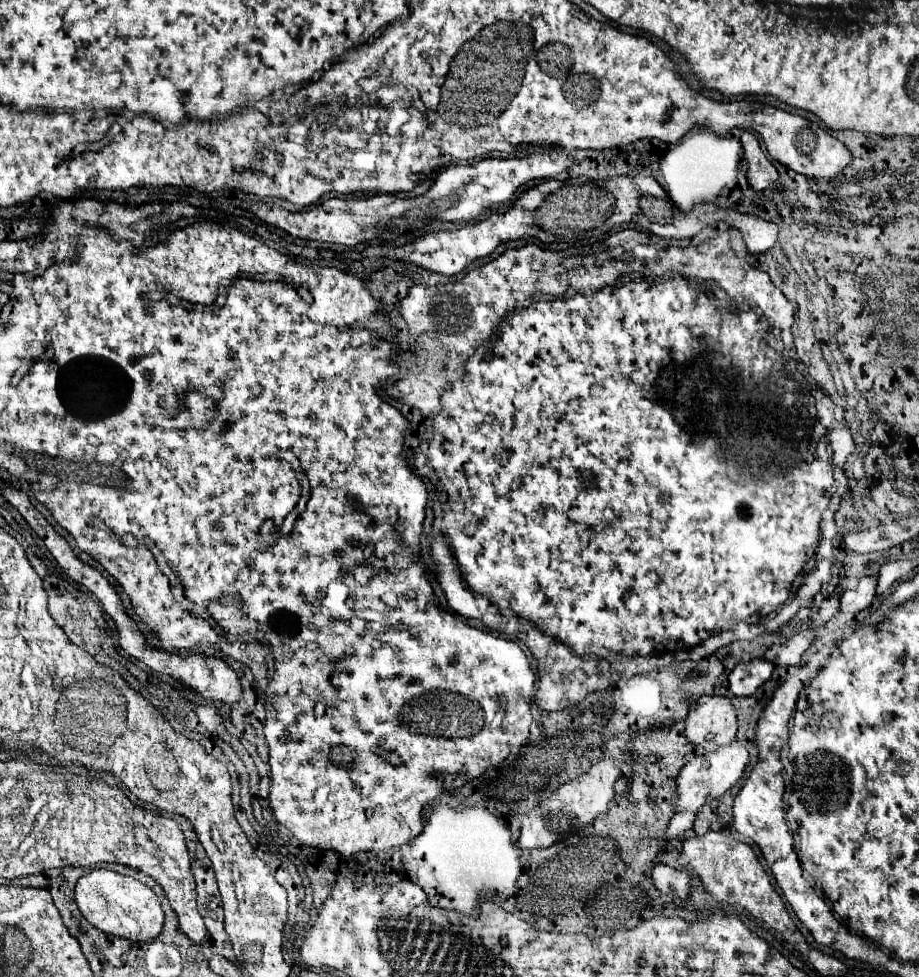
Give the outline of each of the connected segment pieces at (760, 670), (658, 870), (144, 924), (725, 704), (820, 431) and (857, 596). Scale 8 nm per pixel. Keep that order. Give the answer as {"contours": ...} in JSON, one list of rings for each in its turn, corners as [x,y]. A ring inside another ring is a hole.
{"contours":[[[[764,658],[738,664],[728,678],[730,692],[734,696],[752,696],[772,676],[772,672],[774,664]]],[[[658,864],[652,870],[652,880],[654,880],[654,886],[664,894],[678,896],[682,900],[690,896],[692,876],[684,870],[676,870],[676,868],[670,868],[666,864]]],[[[92,870],[88,876],[78,880],[76,902],[86,920],[90,920],[92,926],[98,926],[98,930],[104,930],[106,934],[146,942],[162,932],[164,912],[156,894],[146,884],[130,876],[112,870]]],[[[728,696],[698,698],[690,706],[684,722],[686,738],[704,750],[714,750],[718,746],[734,742],[736,738],[736,710]]],[[[626,228],[626,230],[620,230],[620,232],[614,232],[614,234],[612,234],[612,232],[606,232],[606,236],[604,236],[604,240],[602,240],[602,242],[594,242],[594,244],[588,244],[588,246],[580,246],[580,244],[574,244],[574,246],[572,246],[572,248],[564,248],[564,250],[558,250],[558,252],[556,252],[556,250],[542,250],[542,248],[540,248],[540,246],[536,246],[536,244],[528,244],[528,246],[524,246],[524,248],[518,248],[518,250],[506,250],[506,252],[504,252],[504,254],[502,254],[502,256],[498,256],[498,258],[496,258],[496,260],[492,260],[492,262],[488,262],[488,264],[486,264],[486,266],[482,266],[482,268],[476,268],[476,270],[470,270],[470,272],[468,272],[468,274],[466,274],[466,276],[464,276],[464,278],[462,278],[462,280],[454,280],[454,282],[448,282],[448,284],[443,284],[443,285],[439,285],[439,286],[437,286],[437,287],[436,287],[436,286],[412,286],[412,288],[410,288],[410,292],[408,292],[408,296],[406,296],[406,298],[402,298],[402,304],[400,304],[400,314],[402,314],[402,318],[404,318],[404,320],[406,320],[406,324],[408,324],[408,330],[410,330],[410,358],[408,358],[408,364],[406,364],[406,374],[404,374],[404,378],[402,378],[402,380],[396,380],[396,382],[394,382],[394,384],[388,384],[388,386],[384,386],[384,392],[386,392],[386,394],[388,394],[388,396],[390,396],[390,398],[394,398],[394,400],[398,400],[398,402],[402,402],[402,404],[408,404],[408,406],[412,406],[412,408],[418,408],[418,410],[420,410],[420,412],[422,412],[422,416],[424,416],[424,418],[428,418],[428,416],[434,416],[434,414],[436,414],[436,412],[438,412],[438,410],[440,410],[440,400],[442,400],[442,410],[440,410],[440,412],[438,412],[438,414],[436,414],[436,416],[434,416],[434,418],[432,418],[432,422],[434,422],[434,432],[432,432],[432,440],[430,440],[430,446],[428,446],[428,454],[426,454],[426,457],[425,457],[425,455],[424,455],[424,454],[423,454],[423,453],[421,453],[421,452],[419,452],[419,451],[417,451],[417,452],[415,452],[415,453],[414,453],[414,456],[413,456],[413,464],[414,464],[414,467],[415,467],[415,471],[416,471],[416,472],[418,472],[418,474],[420,474],[420,476],[426,476],[426,478],[430,478],[430,474],[434,474],[434,472],[436,472],[436,476],[438,476],[438,478],[439,478],[439,481],[440,481],[440,483],[441,483],[441,486],[442,486],[442,488],[443,488],[443,490],[444,490],[444,492],[445,492],[445,494],[447,494],[447,496],[448,496],[448,498],[447,498],[447,501],[446,501],[446,503],[445,503],[445,504],[444,504],[444,510],[445,510],[445,514],[444,514],[444,518],[445,518],[445,523],[446,523],[446,524],[447,524],[447,528],[446,528],[446,534],[448,534],[448,538],[450,538],[450,548],[448,548],[448,544],[446,544],[446,540],[444,540],[444,534],[440,534],[440,532],[438,532],[438,530],[432,530],[432,532],[430,532],[430,534],[428,534],[428,544],[430,544],[430,556],[432,556],[432,560],[434,560],[434,562],[436,562],[436,566],[438,566],[438,568],[436,568],[436,580],[438,580],[438,582],[440,582],[440,586],[442,586],[442,590],[444,590],[444,594],[446,594],[446,598],[448,598],[448,604],[450,604],[450,608],[454,608],[454,610],[456,610],[456,612],[458,612],[458,614],[460,614],[460,616],[464,616],[464,618],[478,618],[478,620],[482,620],[482,622],[484,622],[484,624],[486,624],[486,626],[488,626],[488,628],[492,628],[492,630],[498,630],[498,632],[508,632],[508,630],[506,630],[506,626],[508,626],[508,622],[506,622],[506,618],[504,618],[504,616],[502,616],[502,614],[500,614],[500,612],[498,612],[498,608],[506,608],[506,598],[508,598],[508,608],[510,608],[510,610],[512,610],[512,612],[514,612],[514,614],[518,614],[518,616],[522,616],[522,618],[526,618],[526,620],[532,620],[532,622],[534,622],[534,624],[536,624],[536,626],[538,626],[538,628],[540,628],[540,630],[542,630],[542,632],[544,632],[544,634],[542,634],[542,632],[540,632],[540,630],[538,630],[538,628],[536,628],[536,626],[534,626],[534,624],[532,624],[532,632],[528,632],[528,630],[530,630],[530,628],[528,628],[528,624],[526,624],[526,626],[524,626],[524,620],[522,620],[522,642],[524,642],[524,644],[526,644],[526,646],[528,646],[528,648],[530,648],[530,652],[532,652],[532,656],[534,656],[534,658],[536,658],[536,660],[538,660],[538,676],[540,676],[540,684],[538,684],[538,692],[536,692],[536,704],[538,704],[538,706],[540,706],[540,708],[542,708],[542,710],[546,710],[546,712],[552,712],[552,710],[564,710],[564,708],[566,708],[566,706],[572,706],[572,704],[578,704],[578,702],[582,702],[582,700],[584,700],[584,698],[586,698],[586,696],[588,696],[588,694],[592,694],[592,692],[596,692],[596,690],[606,690],[606,688],[608,688],[608,686],[610,686],[610,684],[614,684],[614,682],[616,682],[616,680],[620,680],[620,676],[622,676],[622,668],[620,668],[620,664],[618,664],[618,662],[608,662],[608,658],[616,658],[616,656],[624,656],[624,658],[632,658],[632,656],[636,656],[636,654],[638,654],[638,656],[650,656],[650,654],[652,654],[652,652],[660,652],[660,650],[664,650],[664,648],[666,648],[666,646],[668,646],[668,644],[670,644],[670,640],[672,640],[672,652],[674,652],[674,650],[682,650],[682,648],[684,648],[684,650],[688,650],[688,648],[690,648],[690,646],[698,646],[698,642],[704,642],[704,640],[706,640],[706,638],[710,638],[710,634],[720,634],[720,632],[722,632],[722,630],[730,630],[730,626],[734,626],[734,622],[740,622],[740,620],[742,620],[742,622],[748,622],[748,624],[750,624],[750,620],[754,620],[754,616],[756,616],[756,618],[760,618],[760,616],[766,616],[766,614],[770,614],[770,612],[774,612],[774,610],[778,610],[778,606],[782,606],[782,604],[784,604],[784,602],[786,602],[786,600],[788,600],[788,596],[790,596],[790,594],[792,594],[792,584],[794,584],[794,582],[796,582],[796,578],[798,578],[798,584],[800,584],[800,578],[802,578],[802,576],[804,576],[804,572],[806,572],[806,566],[808,566],[808,562],[810,562],[810,560],[812,560],[812,556],[814,556],[814,554],[816,554],[816,556],[814,556],[814,558],[816,558],[816,566],[814,566],[814,570],[812,570],[812,572],[810,572],[810,574],[806,574],[806,580],[804,580],[804,584],[802,584],[802,586],[800,586],[800,590],[798,590],[798,592],[796,592],[796,594],[794,594],[794,596],[792,596],[792,598],[790,598],[790,600],[788,600],[788,604],[790,604],[790,606],[792,606],[792,612],[790,612],[790,614],[796,614],[796,612],[798,612],[798,610],[800,610],[800,608],[808,608],[808,606],[812,606],[812,600],[814,600],[814,596],[816,596],[816,594],[818,594],[818,592],[820,592],[820,588],[822,588],[822,584],[826,584],[826,582],[830,582],[830,578],[832,578],[832,560],[834,560],[834,546],[832,546],[832,542],[834,542],[834,538],[836,538],[836,536],[838,536],[838,532],[836,532],[836,524],[834,524],[834,514],[836,514],[836,510],[838,510],[838,506],[840,506],[840,502],[842,502],[842,496],[844,496],[844,492],[846,492],[846,488],[848,488],[848,482],[846,482],[846,476],[844,476],[844,470],[842,470],[842,468],[844,468],[844,464],[846,464],[846,458],[848,458],[848,456],[850,456],[850,454],[852,454],[852,452],[854,452],[854,448],[856,448],[856,444],[854,444],[854,438],[852,438],[852,434],[850,434],[850,430],[848,430],[848,426],[846,426],[846,424],[836,424],[836,426],[834,426],[834,428],[830,428],[830,430],[828,430],[828,432],[826,432],[826,428],[822,428],[822,426],[820,426],[820,422],[818,422],[818,412],[816,412],[816,410],[814,410],[814,408],[806,408],[806,410],[798,410],[798,394],[810,394],[810,388],[808,388],[808,382],[806,382],[806,376],[804,376],[804,372],[802,372],[802,366],[800,366],[800,362],[798,362],[798,356],[796,356],[796,348],[794,348],[794,340],[774,340],[774,342],[772,342],[772,338],[770,338],[770,336],[766,336],[766,324],[762,324],[762,318],[758,318],[758,314],[754,314],[754,310],[752,310],[752,308],[750,308],[750,306],[746,306],[746,302],[748,302],[748,304],[750,304],[750,306],[752,306],[752,308],[754,308],[754,310],[756,310],[756,312],[758,312],[758,314],[760,314],[760,316],[764,316],[764,318],[766,318],[766,320],[768,320],[768,322],[770,322],[770,326],[772,326],[772,328],[776,328],[776,330],[780,330],[780,332],[782,332],[782,336],[790,336],[790,328],[792,328],[792,304],[790,304],[790,302],[788,302],[788,298],[786,298],[786,296],[784,296],[784,294],[782,294],[782,290],[780,290],[780,288],[776,288],[776,286],[774,286],[774,284],[772,284],[772,280],[770,280],[770,276],[768,276],[768,274],[766,274],[766,272],[762,272],[762,270],[758,270],[758,268],[754,268],[754,266],[750,266],[750,264],[748,264],[748,262],[746,262],[746,260],[742,260],[742,258],[738,258],[738,256],[736,256],[736,254],[734,254],[734,252],[732,252],[732,248],[730,248],[730,240],[728,240],[728,234],[726,234],[726,232],[722,232],[722,234],[720,234],[720,236],[716,236],[716,238],[710,238],[710,240],[706,240],[706,242],[702,242],[702,244],[700,244],[700,246],[688,246],[688,247],[676,247],[676,246],[662,246],[662,244],[658,244],[658,242],[656,242],[656,240],[654,240],[654,238],[650,238],[650,234],[646,234],[646,232],[640,232],[640,230],[632,230],[632,228]],[[708,280],[710,280],[710,282],[714,282],[714,284],[716,284],[716,286],[720,286],[720,288],[724,288],[724,290],[726,290],[726,294],[728,294],[728,296],[722,296],[722,294],[720,294],[720,290],[716,290],[716,288],[714,288],[714,286],[710,286],[710,282],[708,282]],[[462,366],[464,366],[464,374],[462,374],[462,376],[460,376],[460,378],[458,378],[458,372],[460,372],[460,370],[462,370]],[[824,434],[826,434],[826,440],[828,440],[828,442],[830,442],[830,446],[828,446],[828,448],[830,448],[830,452],[832,452],[832,466],[834,466],[834,476],[836,476],[836,480],[838,480],[838,482],[836,482],[836,484],[838,484],[838,490],[836,490],[836,488],[834,488],[834,478],[832,478],[832,466],[830,466],[830,454],[828,454],[828,450],[826,450],[826,444],[824,444],[824,442],[820,442],[820,440],[822,440],[822,438],[824,438]],[[460,572],[462,572],[462,576],[464,576],[464,580],[466,580],[466,582],[468,582],[468,588],[470,588],[470,590],[474,590],[474,592],[476,592],[476,594],[482,594],[482,596],[486,596],[486,598],[488,598],[488,600],[490,600],[490,602],[494,602],[494,604],[490,604],[490,602],[486,602],[486,598],[476,598],[476,594],[472,594],[472,592],[470,592],[470,590],[466,590],[466,588],[464,588],[464,582],[462,582],[462,576],[460,576]]],[[[864,576],[856,588],[846,590],[840,598],[840,610],[842,612],[850,612],[850,614],[858,614],[866,608],[870,608],[874,594],[876,594],[876,580],[878,576]]]]}

